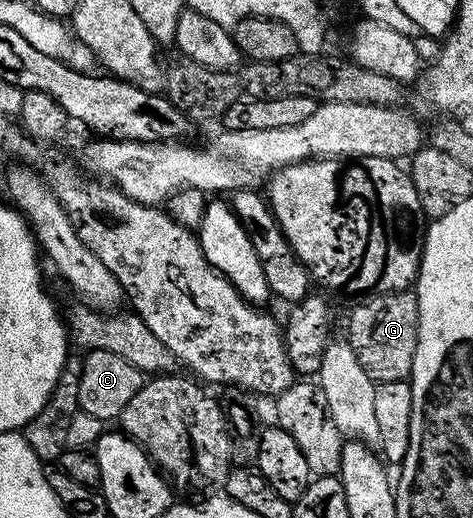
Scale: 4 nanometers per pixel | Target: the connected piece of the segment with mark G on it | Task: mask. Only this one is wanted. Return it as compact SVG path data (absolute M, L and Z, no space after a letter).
M413 291L379 292L365 302L358 302L350 312L348 343L356 354L360 366L371 380L383 384L397 380L409 381L412 358L416 358L418 341L418 297Z

